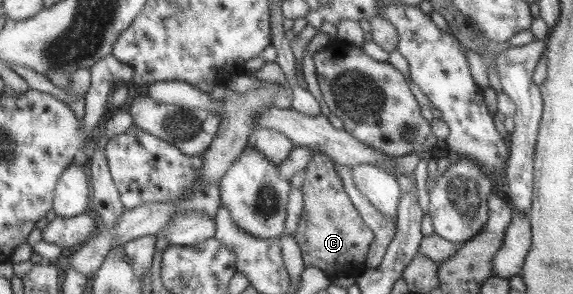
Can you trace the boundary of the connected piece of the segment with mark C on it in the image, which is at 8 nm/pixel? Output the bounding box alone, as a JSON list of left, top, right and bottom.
[294,152,373,278]

